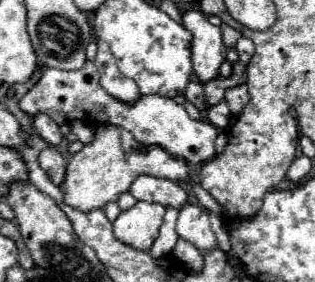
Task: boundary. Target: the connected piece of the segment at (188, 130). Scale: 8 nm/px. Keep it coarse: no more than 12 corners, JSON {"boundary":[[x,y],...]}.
{"boundary":[[93,61],[45,69],[19,101],[59,125],[117,125],[143,145],[201,165],[217,127],[183,105],[103,91]]}

